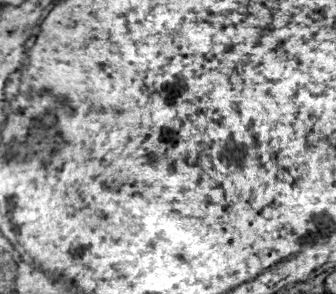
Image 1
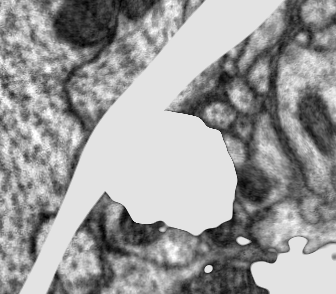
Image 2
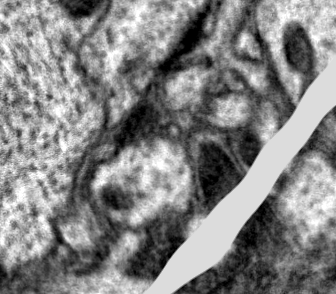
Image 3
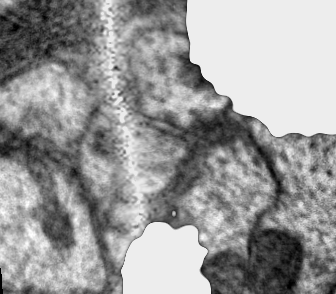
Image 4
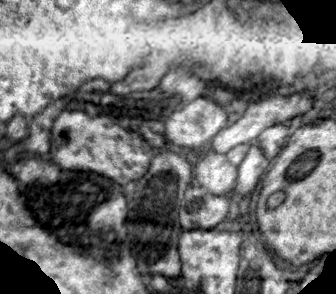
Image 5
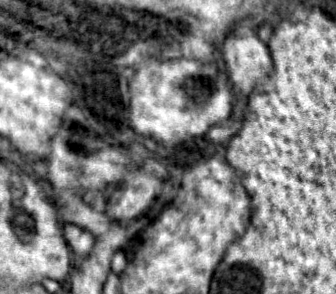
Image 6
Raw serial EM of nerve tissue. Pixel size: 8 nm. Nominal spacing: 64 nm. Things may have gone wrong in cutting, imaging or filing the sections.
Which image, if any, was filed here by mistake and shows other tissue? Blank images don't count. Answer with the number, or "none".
1

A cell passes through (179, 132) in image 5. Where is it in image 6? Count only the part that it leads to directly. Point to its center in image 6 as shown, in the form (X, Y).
(136, 194)

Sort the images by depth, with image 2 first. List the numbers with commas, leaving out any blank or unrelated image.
2, 4, 6, 3, 5

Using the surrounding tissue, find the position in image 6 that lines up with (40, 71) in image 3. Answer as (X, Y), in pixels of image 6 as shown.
(293, 210)

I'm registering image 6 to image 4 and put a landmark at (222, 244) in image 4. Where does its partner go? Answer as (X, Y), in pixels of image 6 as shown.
(180, 284)

